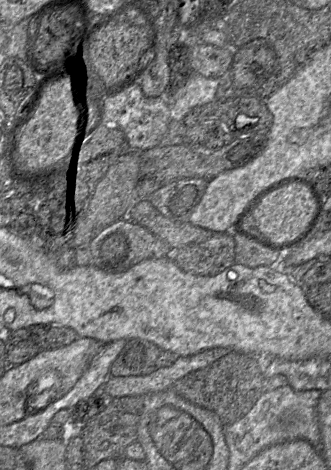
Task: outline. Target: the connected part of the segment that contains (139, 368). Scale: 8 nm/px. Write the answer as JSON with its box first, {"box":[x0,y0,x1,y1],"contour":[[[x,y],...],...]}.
{"box":[110,340,179,377],"contour":[[[128,340],[113,362],[110,375],[117,377],[150,375],[160,368],[171,366],[179,357],[147,340]]]}

